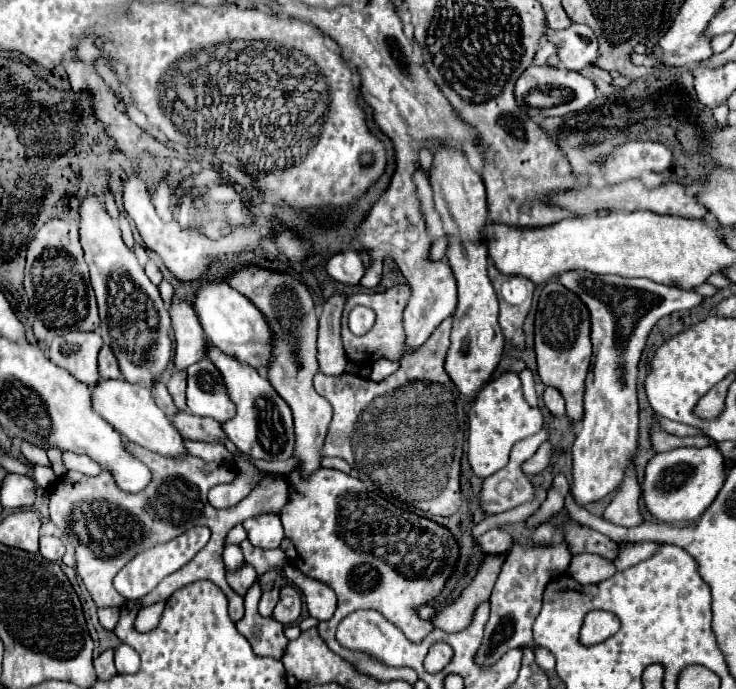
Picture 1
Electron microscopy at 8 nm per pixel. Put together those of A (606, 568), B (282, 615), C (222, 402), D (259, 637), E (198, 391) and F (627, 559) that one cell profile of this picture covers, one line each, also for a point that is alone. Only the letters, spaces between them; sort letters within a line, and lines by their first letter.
A
B
C E
D
F

